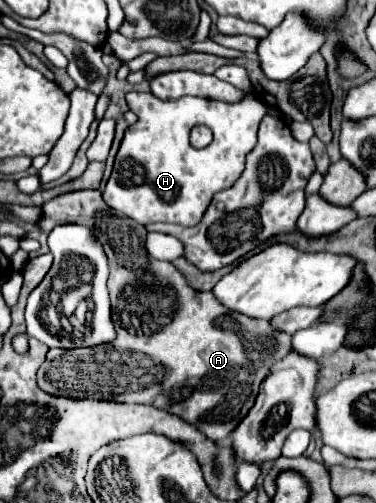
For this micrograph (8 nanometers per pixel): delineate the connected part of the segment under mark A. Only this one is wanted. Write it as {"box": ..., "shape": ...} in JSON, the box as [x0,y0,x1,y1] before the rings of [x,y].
{"box":[40,190,290,440],"shape":[[[100,190],[76,192],[76,224],[92,224],[94,234],[106,250],[110,264],[108,290],[112,316],[118,318],[118,336],[112,342],[94,348],[48,350],[48,356],[40,366],[40,388],[50,396],[74,400],[92,398],[124,404],[148,404],[178,416],[186,424],[194,424],[208,440],[224,440],[252,408],[258,386],[266,378],[270,366],[288,354],[290,334],[270,332],[270,324],[266,320],[254,320],[226,310],[212,292],[194,292],[170,262],[160,262],[146,252],[146,228],[108,208]]]}

